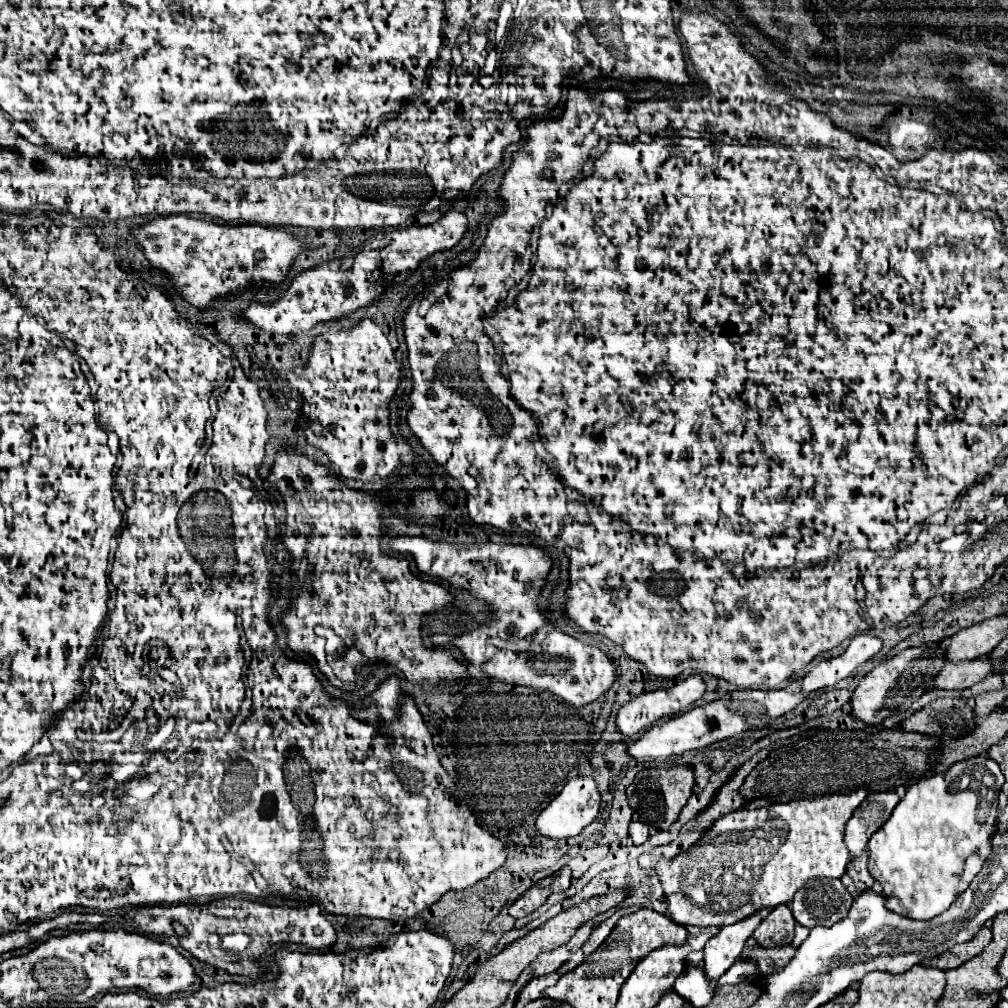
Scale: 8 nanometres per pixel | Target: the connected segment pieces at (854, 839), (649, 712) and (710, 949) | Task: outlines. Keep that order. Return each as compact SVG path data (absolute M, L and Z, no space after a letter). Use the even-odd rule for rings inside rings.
M876 792L868 794L856 808L852 820L844 826L844 844L852 858L858 858L866 850L870 836L890 818L898 800L900 796L894 792Z
M692 674L692 676L688 676L686 680L676 682L676 684L674 684L672 688L668 688L668 690L642 692L642 694L634 696L628 704L624 704L624 706L618 710L618 714L616 714L616 726L618 726L618 730L620 730L622 734L626 734L626 736L634 736L636 732L648 730L648 728L654 724L654 720L658 720L658 718L662 718L662 716L674 716L674 714L680 714L680 712L688 710L696 700L702 698L704 688L706 688L706 684L704 684L702 676Z
M756 912L756 916L748 916L748 920L738 920L728 928L720 928L720 932L708 940L704 946L704 972L710 980L720 978L740 958L744 942L760 922L762 914Z

